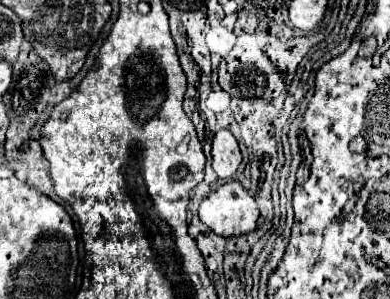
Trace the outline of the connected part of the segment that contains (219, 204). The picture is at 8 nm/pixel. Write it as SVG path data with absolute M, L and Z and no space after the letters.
M228 181L200 203L200 221L220 237L252 233L258 221L258 205L240 181Z

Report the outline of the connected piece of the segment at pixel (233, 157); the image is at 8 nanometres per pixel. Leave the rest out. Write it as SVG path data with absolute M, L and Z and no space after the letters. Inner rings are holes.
M228 129L216 131L212 139L212 167L218 173L218 177L230 179L236 173L240 161L242 157L240 157L238 141L234 139L234 135Z

